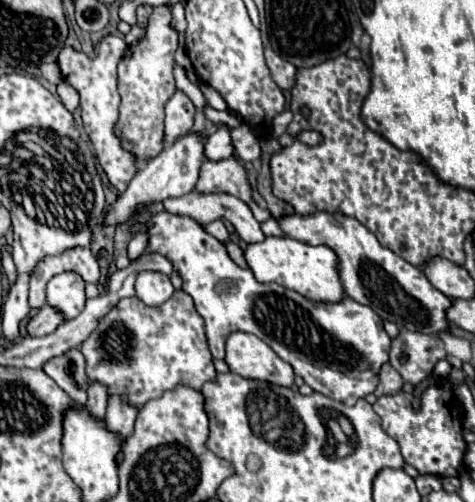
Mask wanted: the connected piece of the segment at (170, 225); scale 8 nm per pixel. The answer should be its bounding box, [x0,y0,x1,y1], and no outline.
[144,211,390,405]

